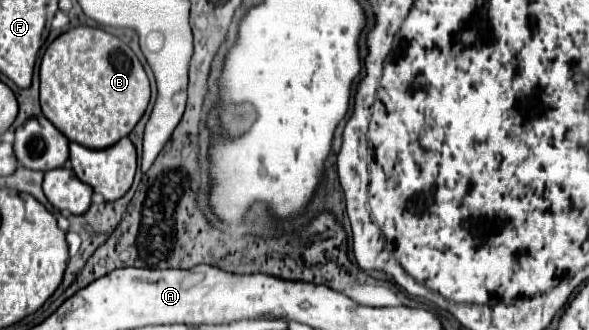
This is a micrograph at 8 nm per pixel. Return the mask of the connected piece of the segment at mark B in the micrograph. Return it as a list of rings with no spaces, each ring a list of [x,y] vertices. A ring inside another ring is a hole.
[[[90,26],[70,28],[44,52],[40,62],[42,114],[70,140],[88,148],[108,148],[128,136],[150,102],[148,76],[120,38]]]

